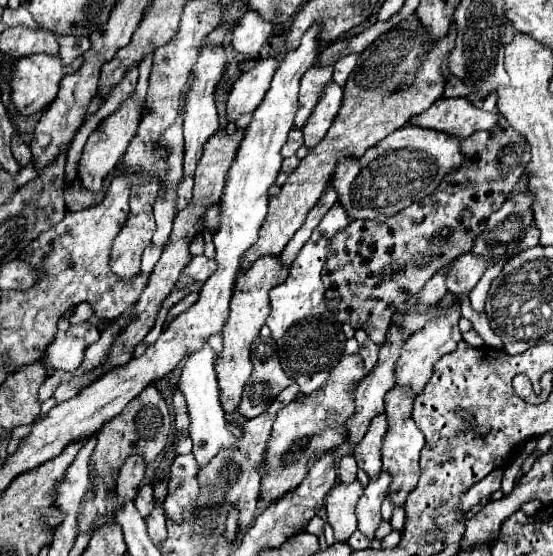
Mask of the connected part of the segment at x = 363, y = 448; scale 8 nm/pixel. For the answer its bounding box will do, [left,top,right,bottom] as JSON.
[352,414,388,478]

